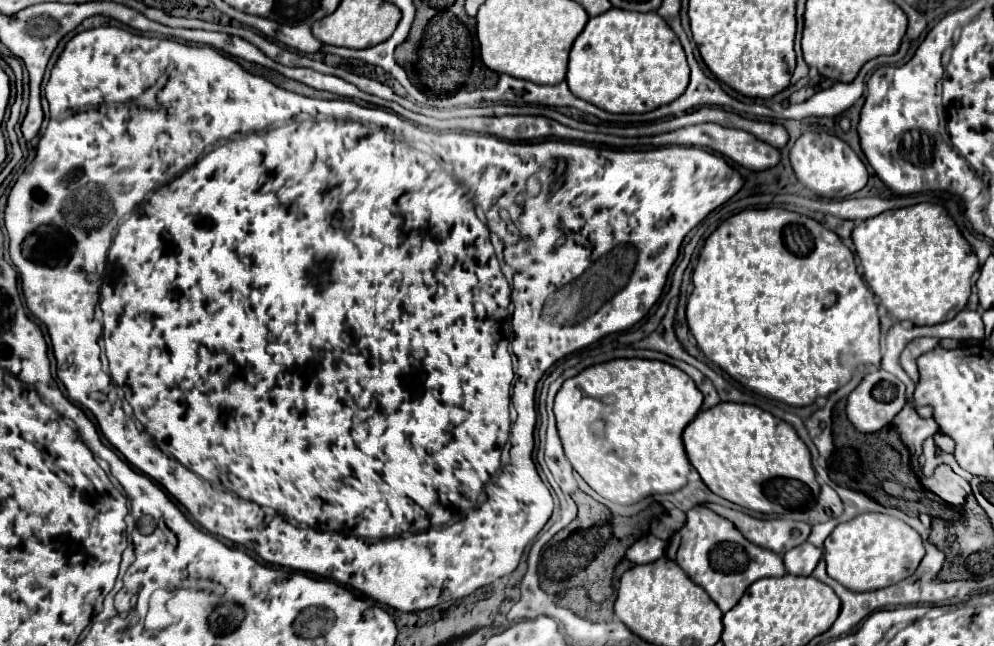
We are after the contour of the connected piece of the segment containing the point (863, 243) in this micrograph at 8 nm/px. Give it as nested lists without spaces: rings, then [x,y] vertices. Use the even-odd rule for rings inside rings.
[[[916,204],[884,212],[856,226],[852,240],[870,290],[898,322],[912,320],[916,326],[934,326],[950,320],[966,306],[978,258],[944,206]]]

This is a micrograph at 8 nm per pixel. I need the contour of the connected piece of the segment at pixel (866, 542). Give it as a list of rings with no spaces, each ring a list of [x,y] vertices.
[[[860,514],[838,524],[824,542],[828,576],[854,592],[880,590],[912,576],[924,558],[920,534],[906,522],[888,514]]]

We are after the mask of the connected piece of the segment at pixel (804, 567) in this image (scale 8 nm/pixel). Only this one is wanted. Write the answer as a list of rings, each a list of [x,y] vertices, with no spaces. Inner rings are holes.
[[[804,542],[798,548],[792,548],[790,552],[786,552],[782,560],[784,560],[784,566],[786,566],[788,574],[810,576],[812,570],[816,568],[820,556],[822,556],[822,552],[818,548],[814,548],[808,542]]]

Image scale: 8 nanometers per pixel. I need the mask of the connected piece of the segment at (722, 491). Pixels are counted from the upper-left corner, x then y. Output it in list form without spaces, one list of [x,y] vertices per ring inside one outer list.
[[[720,402],[714,408],[702,410],[682,434],[684,448],[690,464],[698,470],[704,484],[718,496],[756,510],[762,514],[786,514],[786,512],[804,512],[812,508],[820,494],[820,484],[816,482],[816,472],[810,464],[810,452],[806,444],[798,438],[796,430],[784,420],[764,412],[756,406]]]

